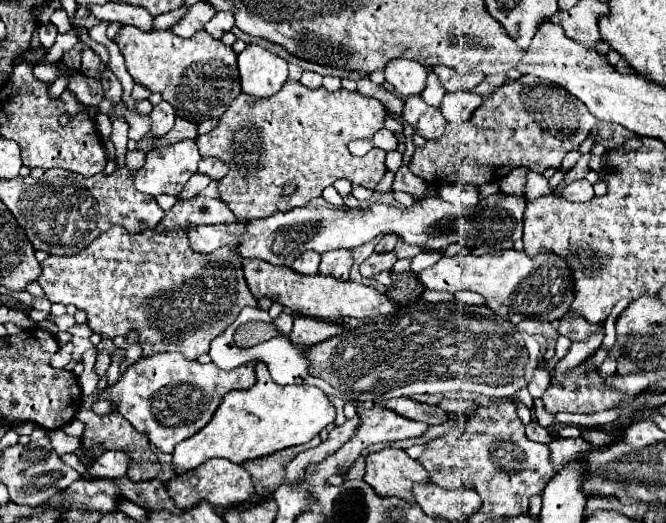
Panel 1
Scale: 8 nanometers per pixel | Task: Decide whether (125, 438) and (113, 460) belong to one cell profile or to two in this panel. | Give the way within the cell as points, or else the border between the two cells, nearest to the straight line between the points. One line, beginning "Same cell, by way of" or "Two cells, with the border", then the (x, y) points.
Two cells, with the border (104, 451), (120, 450), (125, 451), (127, 453), (130, 462), (127, 475)

